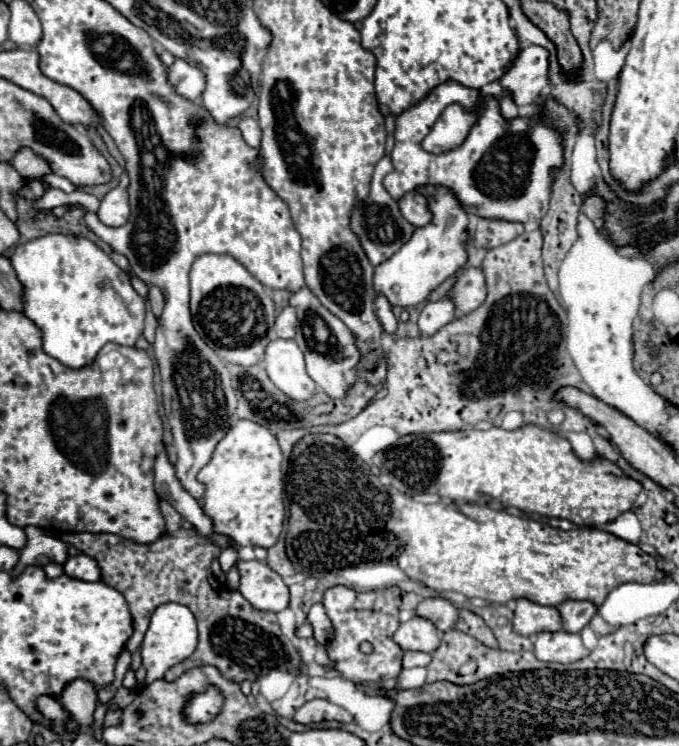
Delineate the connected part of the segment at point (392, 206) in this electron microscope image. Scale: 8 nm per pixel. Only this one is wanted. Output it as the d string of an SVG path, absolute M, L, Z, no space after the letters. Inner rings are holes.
M389 154L383 156L383 158L377 162L375 172L373 172L373 180L371 180L371 192L369 192L369 196L367 196L365 200L361 200L361 202L353 208L353 212L351 212L351 222L349 222L353 234L359 238L361 246L363 246L363 250L365 250L365 254L367 254L367 258L369 258L369 262L371 262L373 266L379 266L379 264L385 262L389 256L393 256L393 252L397 252L397 248L401 248L401 244L405 244L405 240L409 240L409 236L413 234L413 228L415 228L415 226L411 226L411 224L405 224L405 218L401 216L401 212L399 212L399 208L397 208L397 202L385 192L385 188L383 188L383 184L381 184L383 176L385 176L391 168L393 168L393 166L391 166Z

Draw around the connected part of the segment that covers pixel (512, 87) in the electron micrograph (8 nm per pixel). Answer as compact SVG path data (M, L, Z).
M541 46L521 48L499 78L499 86L503 90L501 96L513 96L517 106L533 104L547 86L547 58L549 52Z

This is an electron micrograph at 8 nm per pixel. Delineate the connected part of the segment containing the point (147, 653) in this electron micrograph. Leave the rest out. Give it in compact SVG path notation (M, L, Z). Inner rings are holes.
M175 602L161 604L151 616L149 630L141 644L141 658L143 658L143 666L147 670L145 682L151 684L153 680L163 678L163 674L171 666L189 658L193 654L195 646L197 646L197 622L195 622L193 612L189 608L185 608L183 604L175 604Z

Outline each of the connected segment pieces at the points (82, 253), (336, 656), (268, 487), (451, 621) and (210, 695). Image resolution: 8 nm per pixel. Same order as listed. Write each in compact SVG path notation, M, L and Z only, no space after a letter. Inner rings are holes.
M47 234L19 244L11 254L11 266L23 286L23 314L41 330L43 352L61 364L75 370L91 366L107 342L135 346L143 334L143 298L131 286L129 276L91 240Z
M333 586L325 592L323 606L335 626L335 638L327 644L327 656L335 660L335 668L345 678L353 682L381 682L387 678L397 678L401 670L401 656L403 656L403 650L393 640L393 634L399 628L399 620L397 620L399 600L401 596L399 596L399 590L395 588L385 588L375 592L355 592L345 586ZM375 594L383 596L381 610L375 610L379 608L377 600L369 600ZM361 642L371 642L373 652L361 654L359 652Z
M239 420L235 426L227 430L223 440L217 444L209 464L203 466L201 472L197 474L197 480L205 486L203 510L213 520L217 532L233 538L239 546L269 548L277 542L281 528L283 528L283 518L285 518L281 460L283 460L283 454L277 444L277 438L265 426L253 420Z
M439 596L437 598L425 598L423 602L419 602L415 614L431 620L435 624L435 628L441 632L451 630L457 622L457 608L449 600L439 598Z
M209 688L205 694L193 696L193 700L185 708L185 716L189 722L205 722L211 720L221 710L221 694L217 688Z

